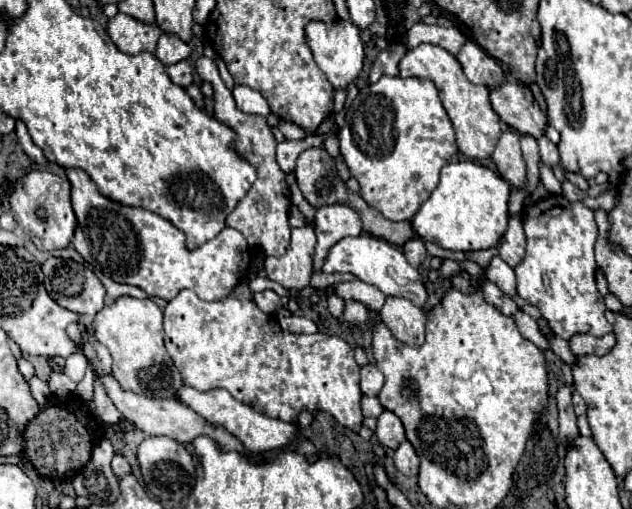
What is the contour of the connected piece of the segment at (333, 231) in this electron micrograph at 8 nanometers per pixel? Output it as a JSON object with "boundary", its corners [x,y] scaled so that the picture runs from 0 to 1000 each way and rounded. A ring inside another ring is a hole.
{"boundary":[[[514,403],[502,411],[498,422],[498,462],[502,462],[502,481],[498,481],[498,528],[505,532],[505,513],[517,501],[517,489],[530,481],[530,473],[549,466],[549,462],[571,462],[571,430],[568,422],[549,407],[549,403]]]}

